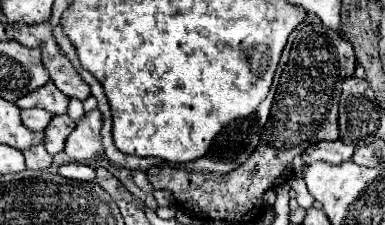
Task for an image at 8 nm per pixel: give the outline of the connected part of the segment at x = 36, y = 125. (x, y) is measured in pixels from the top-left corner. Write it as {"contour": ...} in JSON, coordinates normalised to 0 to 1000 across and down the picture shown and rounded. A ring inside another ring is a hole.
{"contour":[[[73,480],[73,489],[57,489],[57,542],[73,578],[88,578],[88,587],[109,587],[119,560],[125,560],[125,533],[135,524],[130,498],[109,489],[109,480]]]}

